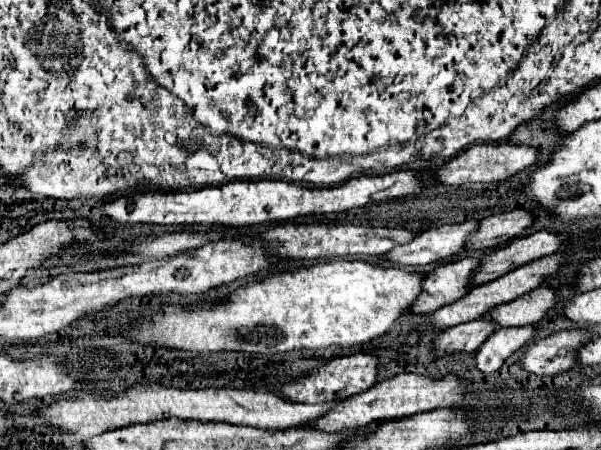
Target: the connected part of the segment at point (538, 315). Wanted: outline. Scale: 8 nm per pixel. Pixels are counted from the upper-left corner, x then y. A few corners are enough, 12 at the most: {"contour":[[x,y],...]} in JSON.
{"contour":[[537,287],[487,317],[497,327],[541,321],[557,303],[553,287]]}

